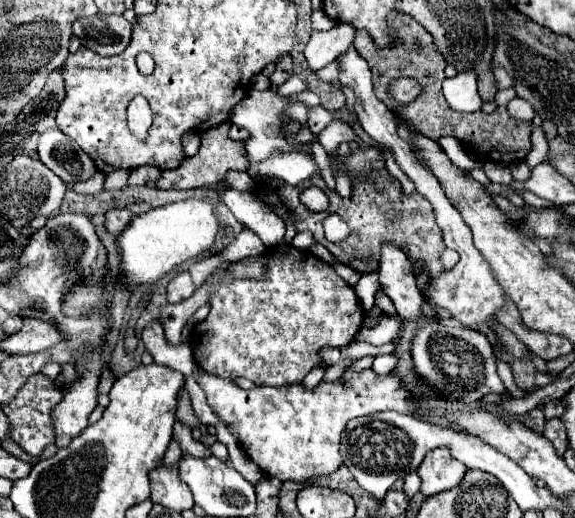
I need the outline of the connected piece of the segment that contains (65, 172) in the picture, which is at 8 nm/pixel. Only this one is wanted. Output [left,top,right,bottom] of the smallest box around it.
[39,128,97,184]

